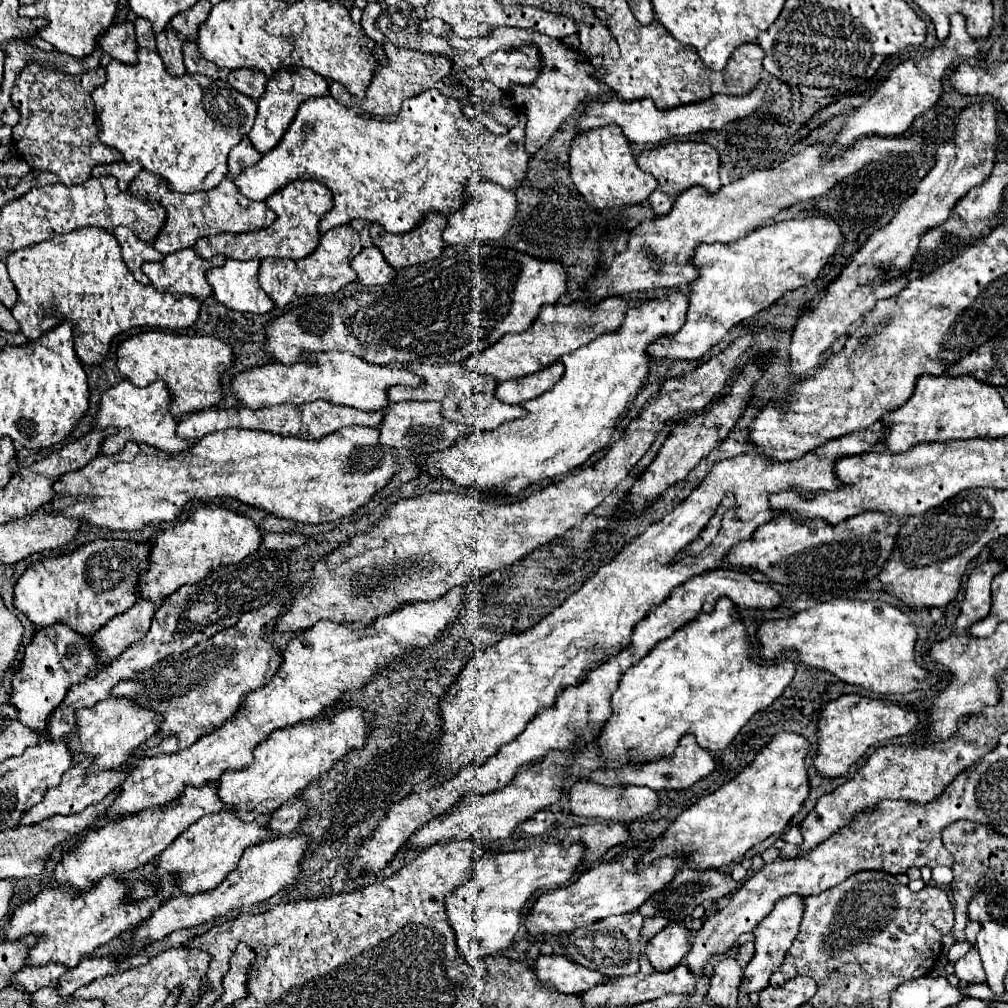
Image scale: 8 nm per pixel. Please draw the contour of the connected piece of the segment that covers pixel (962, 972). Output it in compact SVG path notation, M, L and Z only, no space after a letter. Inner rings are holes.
M972 947L962 959L956 961L956 977L966 983L984 983L984 969L976 947Z

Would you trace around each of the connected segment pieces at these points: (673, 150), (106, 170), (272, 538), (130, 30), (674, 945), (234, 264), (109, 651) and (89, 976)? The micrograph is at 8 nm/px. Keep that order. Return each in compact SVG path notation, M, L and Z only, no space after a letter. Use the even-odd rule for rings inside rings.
M686 141L686 143L668 143L650 151L642 151L638 155L638 165L652 173L658 181L658 187L652 191L652 195L648 197L650 207L654 209L656 215L666 215L674 201L678 199L678 195L694 185L704 187L708 193L716 193L722 183L718 177L720 171L720 159L718 159L718 151L714 147L710 147L708 143L694 143L694 141Z
M118 161L118 163L106 163L106 165L96 165L92 169L94 177L102 175L114 175L118 179L120 191L128 191L128 183L142 171L140 163L128 163L128 161Z
M266 533L262 545L274 551L290 551L308 543L308 535L300 533Z
M134 21L126 23L114 23L110 25L110 29L106 29L106 33L100 39L100 47L112 57L118 59L122 63L136 63L136 29L134 29Z
M670 923L646 943L646 959L658 973L672 971L690 951L690 931L684 925Z
M226 259L222 267L212 267L206 275L214 297L234 311L268 313L274 301L258 285L260 259Z
M140 599L132 609L122 615L116 615L116 619L110 619L110 623L96 631L94 645L98 649L98 665L102 661L108 663L116 659L132 643L144 639L148 627L152 625L152 615L156 613L156 609L156 603Z
M106 955L106 957L100 957L100 959L98 957L82 959L78 967L70 969L68 973L64 973L60 977L58 991L60 991L60 995L72 995L76 989L88 985L90 981L118 973L118 971L120 969L116 967L116 963L112 963L112 955Z

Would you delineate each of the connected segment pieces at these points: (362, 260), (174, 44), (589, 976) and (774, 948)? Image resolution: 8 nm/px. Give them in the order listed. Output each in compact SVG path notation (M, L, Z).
M370 247L370 249L362 249L354 259L352 259L352 269L358 275L358 281L366 287L374 287L374 285L384 285L388 283L396 271L394 267L390 267L386 263L386 259L382 257L378 247Z
M172 29L160 31L160 35L156 35L156 43L158 43L158 55L162 57L168 71L172 75L184 75L186 67L182 61L182 39L178 37L178 33Z
M540 955L532 971L540 983L552 983L560 993L582 993L604 981L598 971L590 971L562 955Z
M800 895L784 897L784 899L776 901L772 913L764 919L764 923L760 923L754 929L754 935L756 935L756 941L754 941L756 943L756 951L754 951L754 957L752 957L750 965L744 969L744 977L742 977L742 983L738 987L740 993L744 993L744 995L760 993L768 985L770 975L782 965L788 947L792 945L794 937L798 935L798 925L802 921L802 911L804 911L804 905L802 905L802 897Z

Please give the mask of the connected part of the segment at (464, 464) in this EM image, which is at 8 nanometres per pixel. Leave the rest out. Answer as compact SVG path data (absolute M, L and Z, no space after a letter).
M668 291L662 297L642 299L638 307L628 309L624 323L616 331L612 331L610 335L596 337L594 341L572 351L570 355L562 355L562 363L564 363L562 379L548 393L522 403L522 407L528 409L526 417L514 419L512 423L504 423L494 431L474 431L470 435L460 437L452 447L426 457L424 459L426 469L432 475L436 477L442 475L462 487L476 487L480 491L492 491L492 493L504 491L516 495L520 489L526 489L532 483L538 483L548 477L560 477L570 469L586 463L590 455L608 447L618 423L628 415L628 407L646 385L648 367L650 367L648 345L652 345L652 341L664 335L672 335L680 331L686 319L686 311L688 311L688 303L682 291Z

